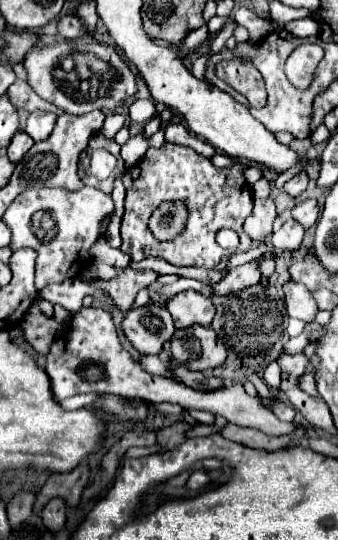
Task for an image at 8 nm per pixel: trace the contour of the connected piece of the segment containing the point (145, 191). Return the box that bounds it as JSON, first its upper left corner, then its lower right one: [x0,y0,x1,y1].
[121,142,253,268]

